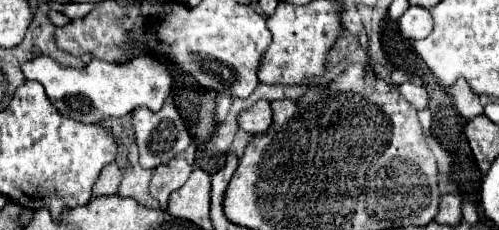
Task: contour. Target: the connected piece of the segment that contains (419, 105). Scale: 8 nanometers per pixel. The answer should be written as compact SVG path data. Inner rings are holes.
M401 84L401 86L397 86L397 90L399 90L399 94L403 94L403 98L407 98L407 102L411 102L417 110L425 110L427 108L427 102L429 102L429 98L427 98L427 92L425 92L425 88L423 86L409 86L409 84Z

